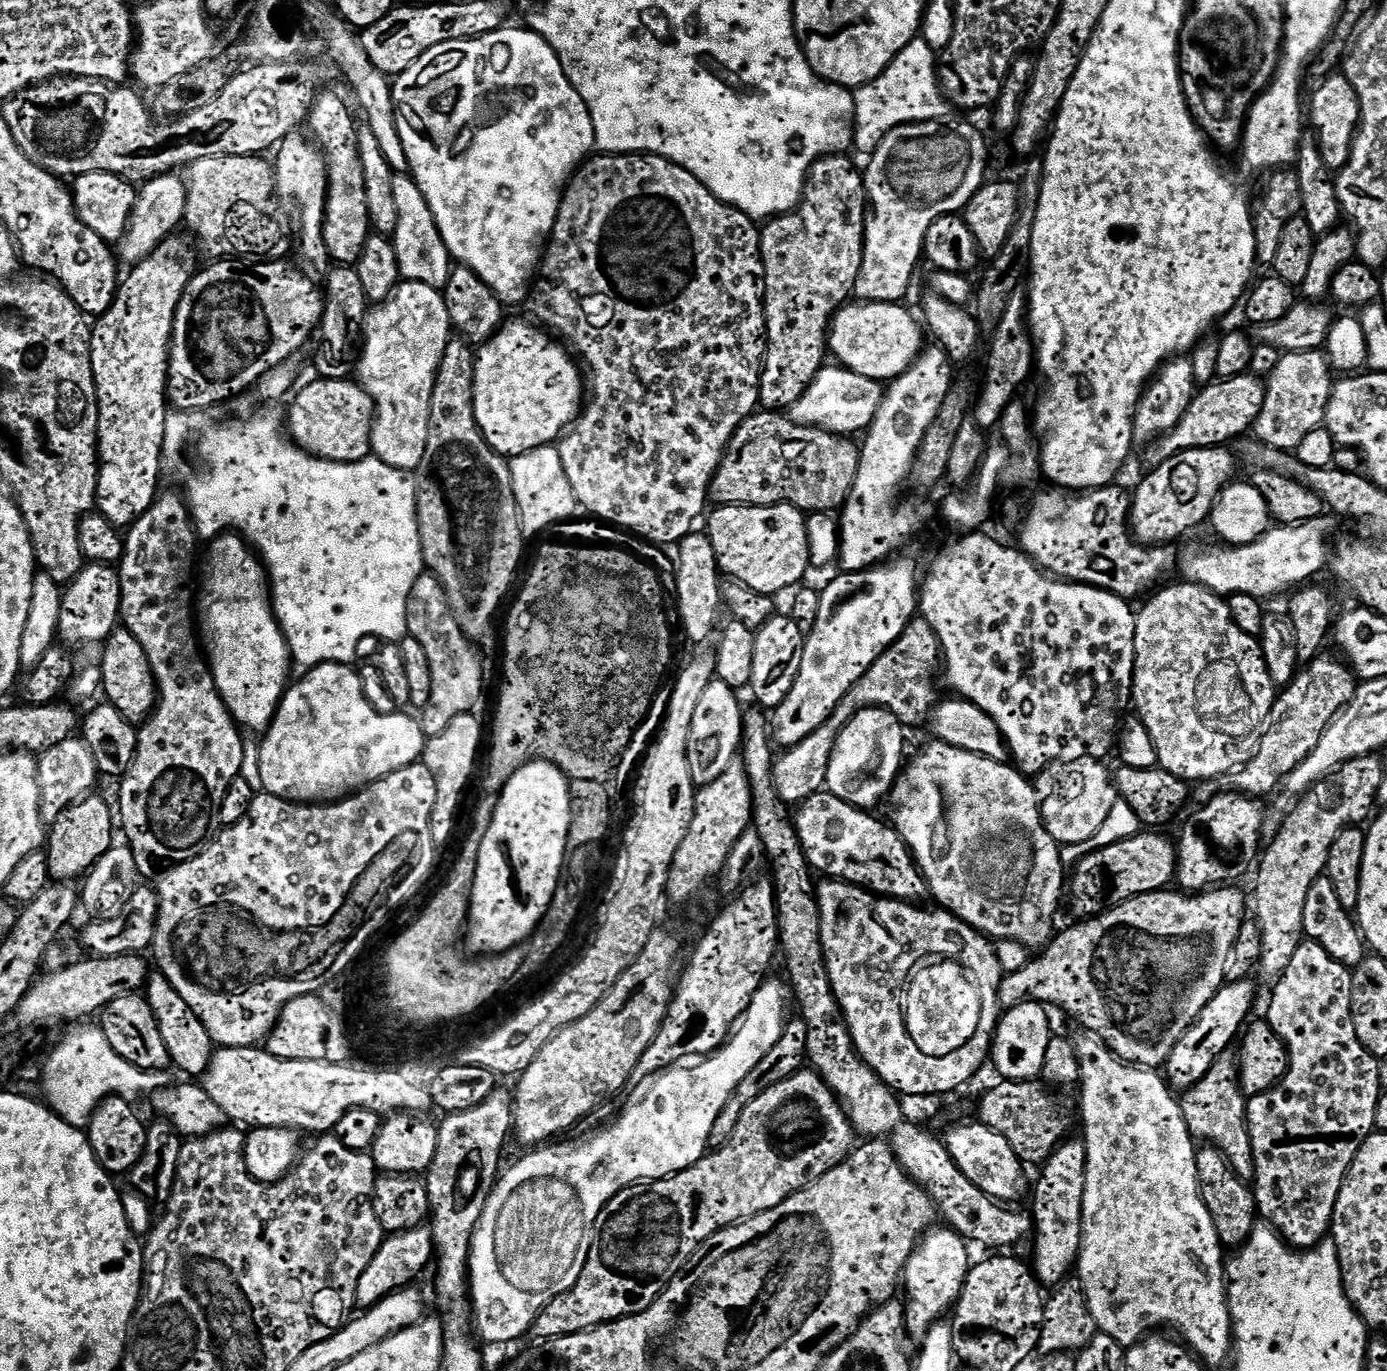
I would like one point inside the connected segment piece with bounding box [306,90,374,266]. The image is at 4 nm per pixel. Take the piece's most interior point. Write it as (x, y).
(347, 227)

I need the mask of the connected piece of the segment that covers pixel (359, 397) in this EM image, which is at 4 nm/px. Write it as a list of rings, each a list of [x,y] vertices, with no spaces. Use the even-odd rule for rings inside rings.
[[[316,378],[313,381],[313,384],[306,385],[300,393],[299,391],[295,393],[296,401],[293,402],[292,409],[286,412],[286,428],[291,439],[311,456],[320,456],[324,460],[349,464],[369,459],[373,455],[372,427],[376,422],[376,401],[372,395],[352,378],[347,380]]]

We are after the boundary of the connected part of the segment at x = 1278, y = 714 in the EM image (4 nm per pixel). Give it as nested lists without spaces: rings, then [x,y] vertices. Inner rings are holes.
[[[1328,654],[1317,656],[1307,666],[1301,667],[1291,683],[1277,695],[1270,723],[1263,729],[1255,755],[1249,764],[1230,777],[1235,791],[1253,798],[1264,798],[1267,792],[1279,789],[1285,776],[1318,746],[1334,716],[1354,698],[1358,685],[1358,677],[1352,668],[1343,659],[1337,659],[1331,660]]]

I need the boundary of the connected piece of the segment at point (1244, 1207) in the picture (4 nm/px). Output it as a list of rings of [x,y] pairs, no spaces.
[[[1201,1147],[1196,1153],[1196,1165],[1200,1197],[1202,1202],[1206,1202],[1206,1210],[1210,1210],[1210,1218],[1214,1218],[1214,1230],[1218,1230],[1220,1243],[1228,1250],[1239,1249],[1258,1227],[1255,1191],[1250,1187],[1249,1181],[1244,1180],[1232,1169],[1230,1162],[1217,1148]]]

